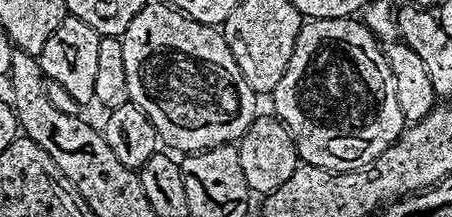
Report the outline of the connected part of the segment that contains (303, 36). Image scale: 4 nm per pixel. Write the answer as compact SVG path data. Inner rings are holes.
M317 17L308 19L301 24L298 31L298 39L294 43L294 55L290 55L290 63L286 67L286 71L282 75L282 79L278 83L278 87L270 95L270 101L274 108L275 116L283 121L288 132L292 135L292 141L296 144L297 158L303 164L313 165L319 169L330 169L334 173L351 173L357 169L365 168L378 159L378 155L382 155L382 151L386 151L388 147L393 145L400 138L400 134L406 128L406 122L402 115L402 107L398 107L398 91L394 87L394 71L390 71L390 63L388 62L388 54L382 48L381 42L376 34L369 31L363 20L351 17Z

